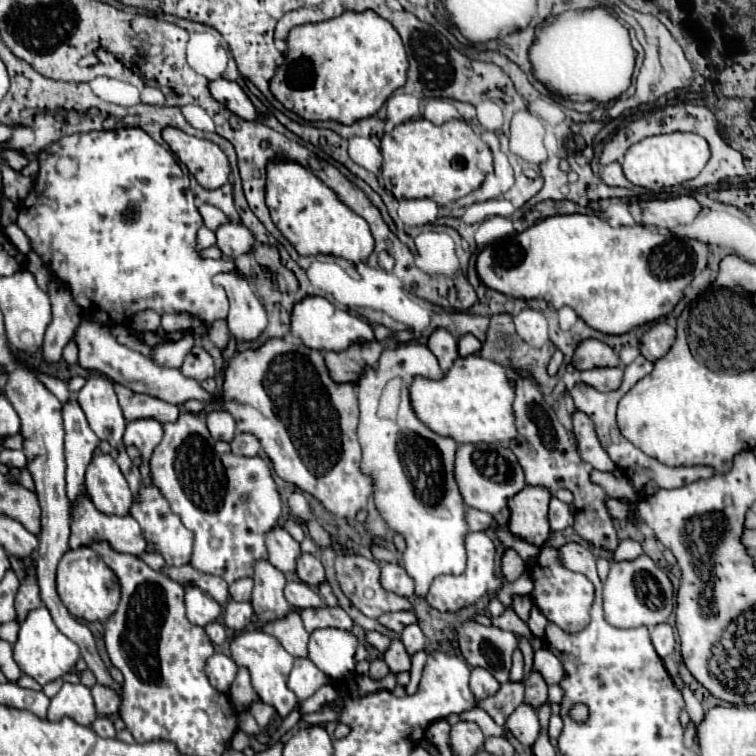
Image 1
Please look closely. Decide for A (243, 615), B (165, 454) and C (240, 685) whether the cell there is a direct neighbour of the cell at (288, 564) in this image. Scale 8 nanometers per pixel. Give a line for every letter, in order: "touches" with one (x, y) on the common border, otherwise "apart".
A: apart
B: touches (265, 540)
C: apart

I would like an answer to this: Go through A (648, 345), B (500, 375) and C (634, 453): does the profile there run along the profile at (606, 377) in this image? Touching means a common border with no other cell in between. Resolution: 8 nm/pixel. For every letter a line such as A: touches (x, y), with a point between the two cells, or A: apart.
A: apart
B: apart
C: touches (603, 391)

